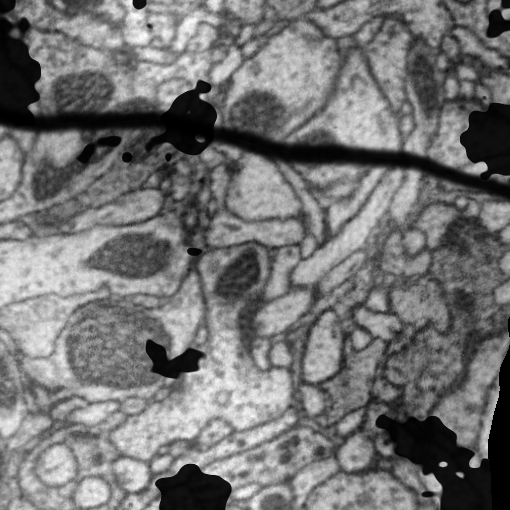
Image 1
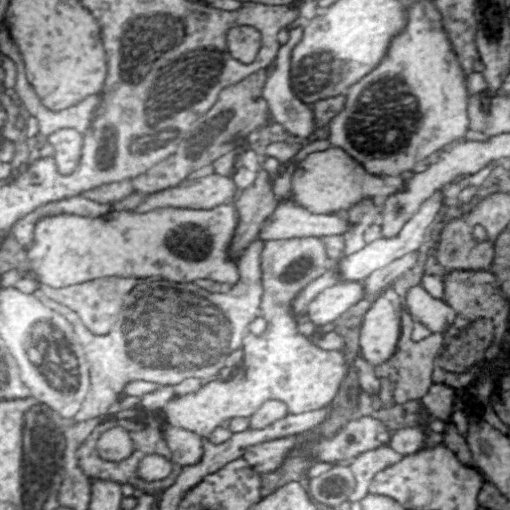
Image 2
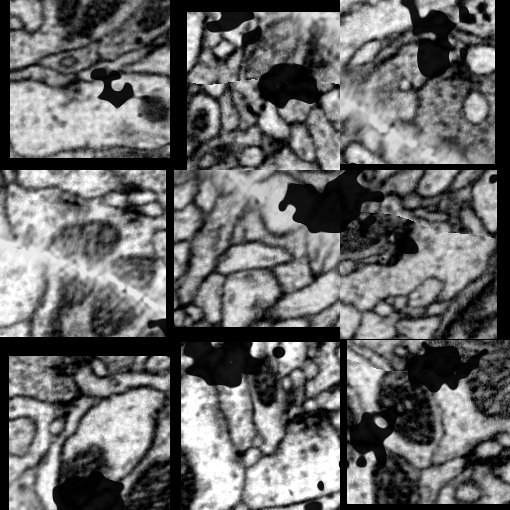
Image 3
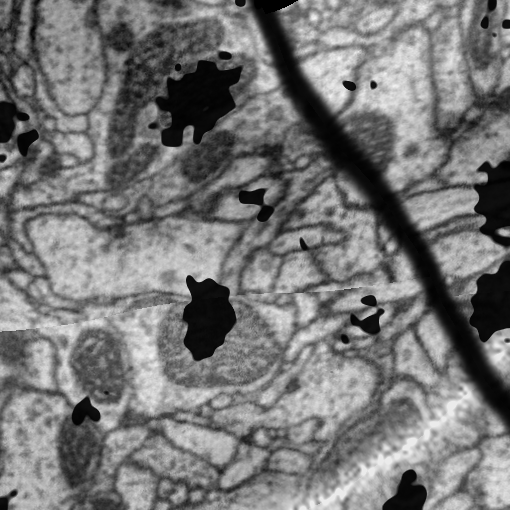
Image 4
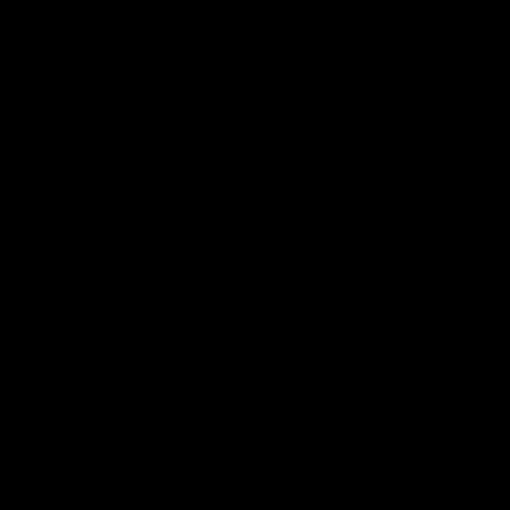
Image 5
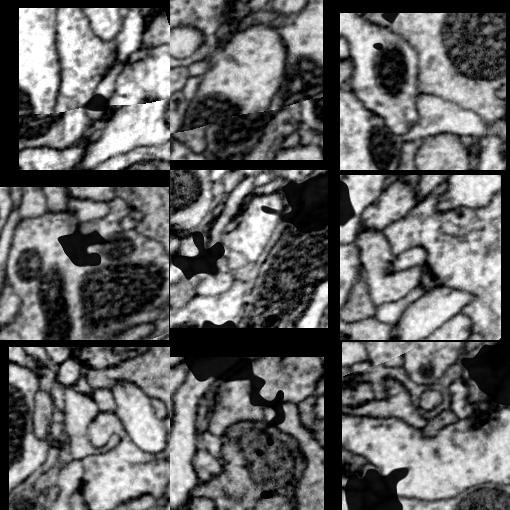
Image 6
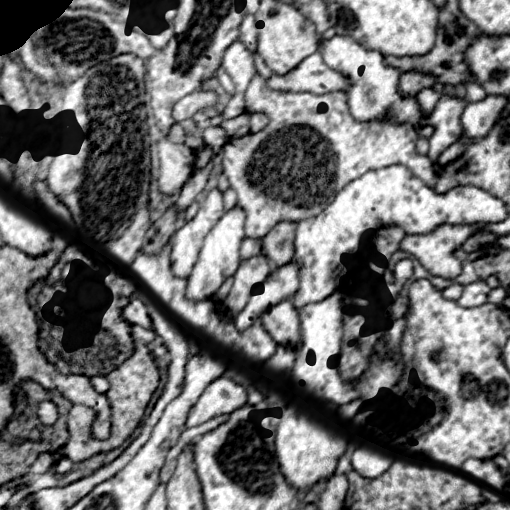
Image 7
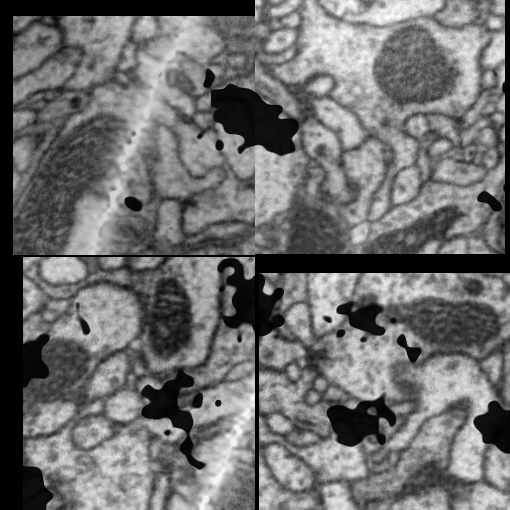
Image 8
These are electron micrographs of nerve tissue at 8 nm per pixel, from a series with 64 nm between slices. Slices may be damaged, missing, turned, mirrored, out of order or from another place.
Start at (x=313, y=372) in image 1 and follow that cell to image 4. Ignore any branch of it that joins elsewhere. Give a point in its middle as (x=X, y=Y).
(x=422, y=213)

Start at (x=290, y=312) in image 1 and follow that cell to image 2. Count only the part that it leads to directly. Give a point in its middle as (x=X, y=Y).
(x=331, y=304)

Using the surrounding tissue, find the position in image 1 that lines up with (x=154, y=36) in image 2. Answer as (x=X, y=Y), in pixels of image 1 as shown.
(x=83, y=94)

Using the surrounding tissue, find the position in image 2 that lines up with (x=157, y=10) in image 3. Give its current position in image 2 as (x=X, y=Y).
(x=194, y=144)

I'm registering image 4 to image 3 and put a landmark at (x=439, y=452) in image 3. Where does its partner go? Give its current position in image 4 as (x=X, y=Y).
(x=127, y=413)

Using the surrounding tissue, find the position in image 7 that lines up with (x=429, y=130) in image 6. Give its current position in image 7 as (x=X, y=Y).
(x=308, y=59)

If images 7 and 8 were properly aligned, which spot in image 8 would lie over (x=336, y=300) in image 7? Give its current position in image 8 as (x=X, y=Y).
(x=447, y=467)

